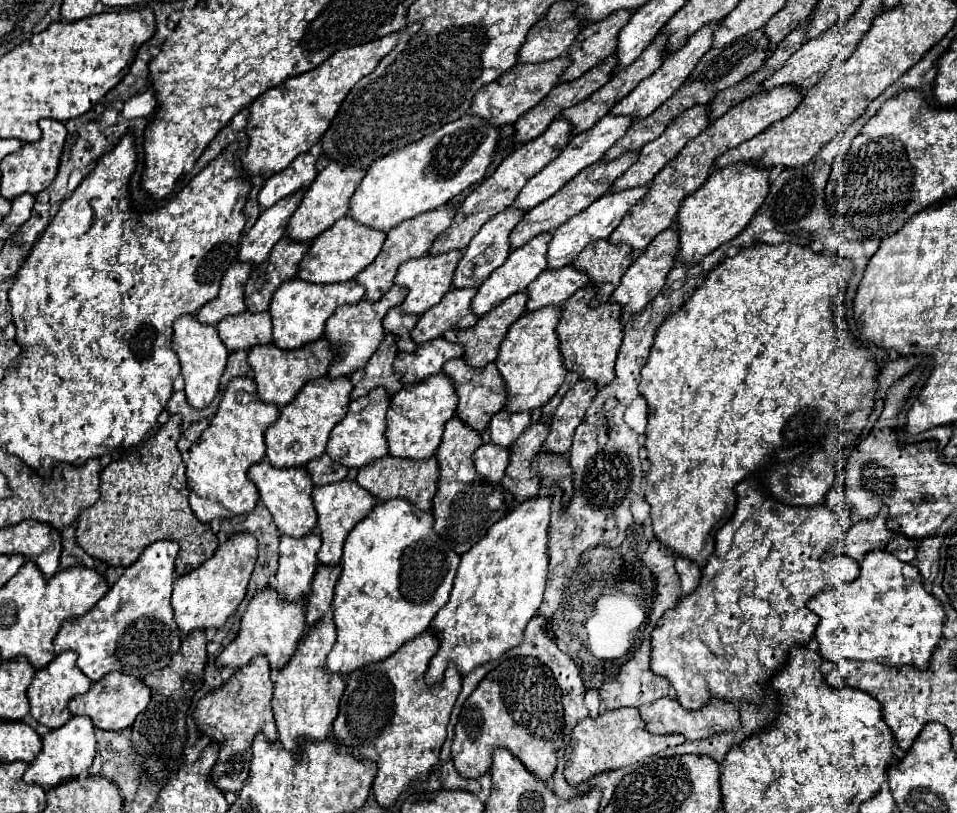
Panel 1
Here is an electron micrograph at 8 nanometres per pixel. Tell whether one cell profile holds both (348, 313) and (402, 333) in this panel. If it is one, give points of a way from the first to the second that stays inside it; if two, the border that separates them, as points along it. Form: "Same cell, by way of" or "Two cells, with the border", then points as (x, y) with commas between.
Two cells, with the border (386, 333), (386, 330), (383, 326), (383, 320), (385, 319), (385, 316), (395, 306), (400, 306)

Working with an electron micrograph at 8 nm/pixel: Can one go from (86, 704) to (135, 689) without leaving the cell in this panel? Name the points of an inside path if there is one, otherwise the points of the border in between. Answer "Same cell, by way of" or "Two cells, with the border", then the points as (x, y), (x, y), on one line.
Same cell, by way of (94, 706)

